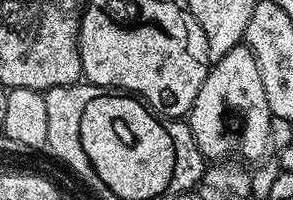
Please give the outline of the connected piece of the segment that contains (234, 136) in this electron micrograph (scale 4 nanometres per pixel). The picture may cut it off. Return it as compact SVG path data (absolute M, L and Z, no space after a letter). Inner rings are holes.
M240 44L213 64L209 66L200 95L196 95L188 114L188 124L198 149L203 158L214 163L227 159L241 159L246 163L258 161L270 145L272 116L257 59L249 47Z

